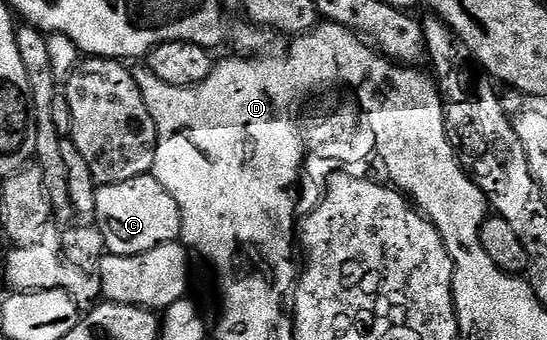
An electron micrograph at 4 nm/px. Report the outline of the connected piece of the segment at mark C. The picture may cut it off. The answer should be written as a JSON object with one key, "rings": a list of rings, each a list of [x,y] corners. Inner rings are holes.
{"rings":[[[153,175],[125,179],[125,183],[96,188],[94,224],[105,235],[107,252],[113,255],[141,255],[170,241],[178,242],[183,231],[183,216],[169,191]]]}

